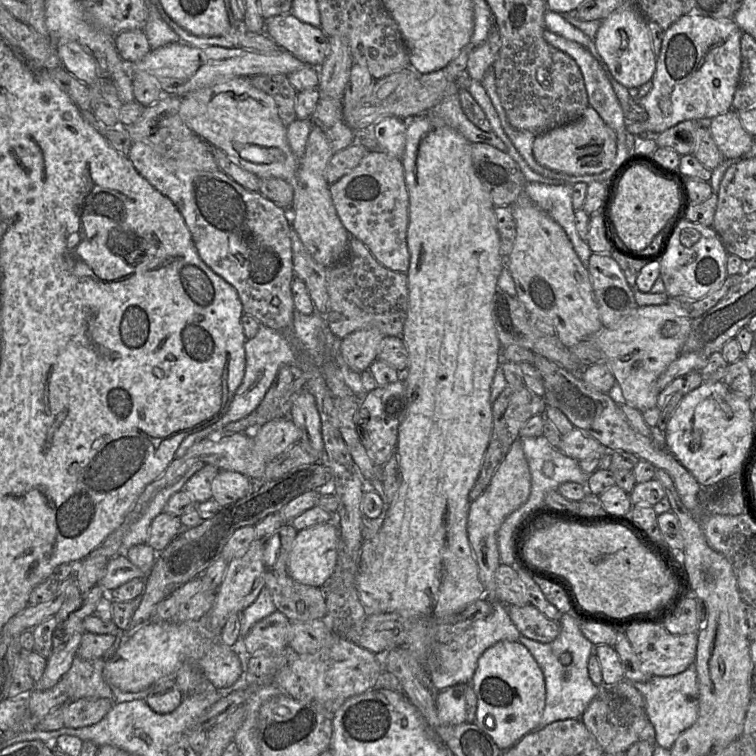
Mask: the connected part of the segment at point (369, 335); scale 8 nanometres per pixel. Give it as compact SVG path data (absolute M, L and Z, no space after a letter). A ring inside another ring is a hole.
M376 328L354 331L340 340L340 353L347 366L362 373L377 359L384 335Z

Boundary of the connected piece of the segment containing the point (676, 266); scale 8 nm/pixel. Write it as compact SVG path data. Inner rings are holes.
M682 221L671 238L669 247L659 260L660 278L668 296L698 300L719 289L727 278L727 251L711 226Z

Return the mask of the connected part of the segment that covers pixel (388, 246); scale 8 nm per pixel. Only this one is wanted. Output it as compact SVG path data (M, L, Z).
M369 150L357 167L329 185L331 198L341 223L385 268L406 273L410 264L407 246L409 194L401 160L379 150Z

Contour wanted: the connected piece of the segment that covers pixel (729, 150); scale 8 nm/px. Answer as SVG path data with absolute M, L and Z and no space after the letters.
M732 109L712 118L708 128L725 159L739 158L752 146L754 138L744 129L738 113Z

